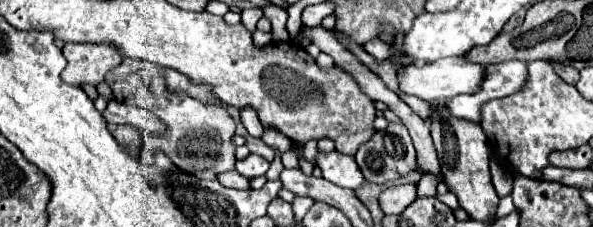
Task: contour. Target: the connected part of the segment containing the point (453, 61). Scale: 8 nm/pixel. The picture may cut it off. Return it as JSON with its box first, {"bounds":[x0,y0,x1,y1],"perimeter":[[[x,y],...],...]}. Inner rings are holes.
{"bounds":[396,57,484,103],"perimeter":[[[446,57],[446,59],[438,59],[434,63],[426,63],[422,67],[418,67],[418,65],[402,67],[396,73],[396,77],[398,77],[398,89],[402,93],[416,95],[424,101],[436,101],[438,103],[438,99],[478,91],[478,83],[482,83],[482,71],[484,71],[484,65],[470,63],[464,57]]]}

